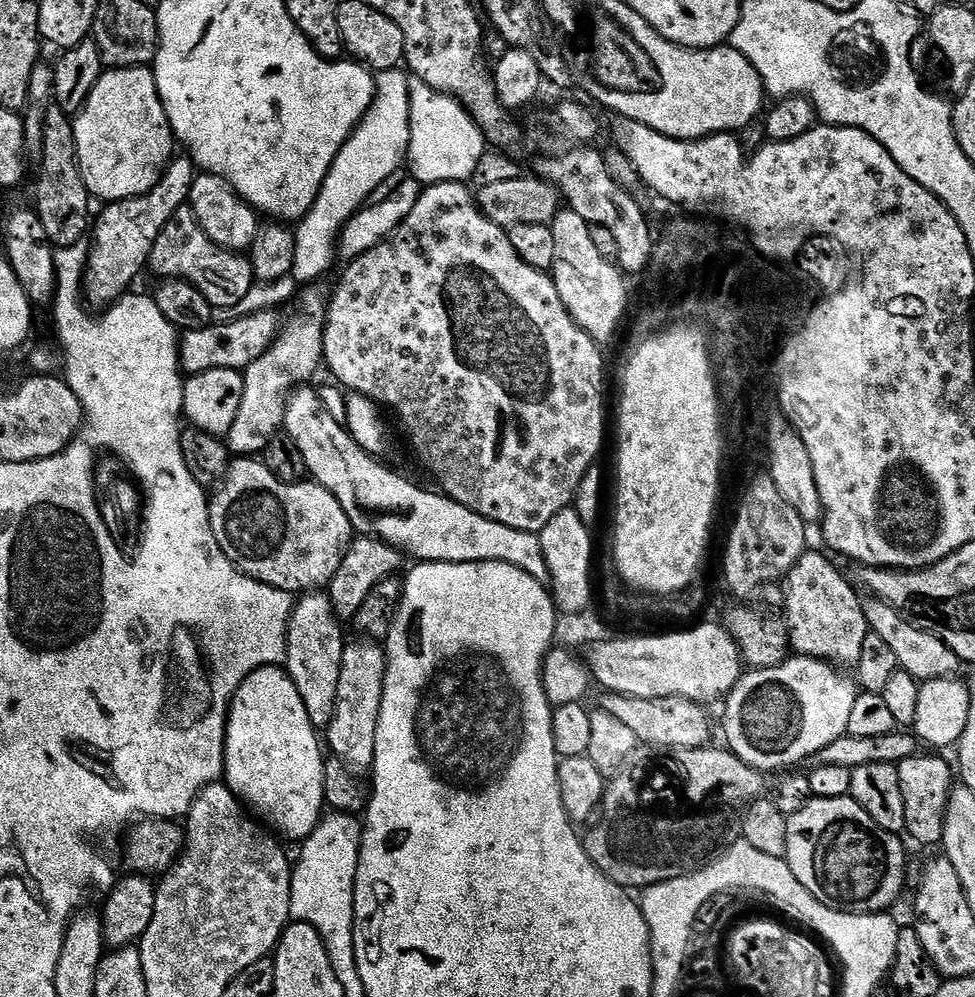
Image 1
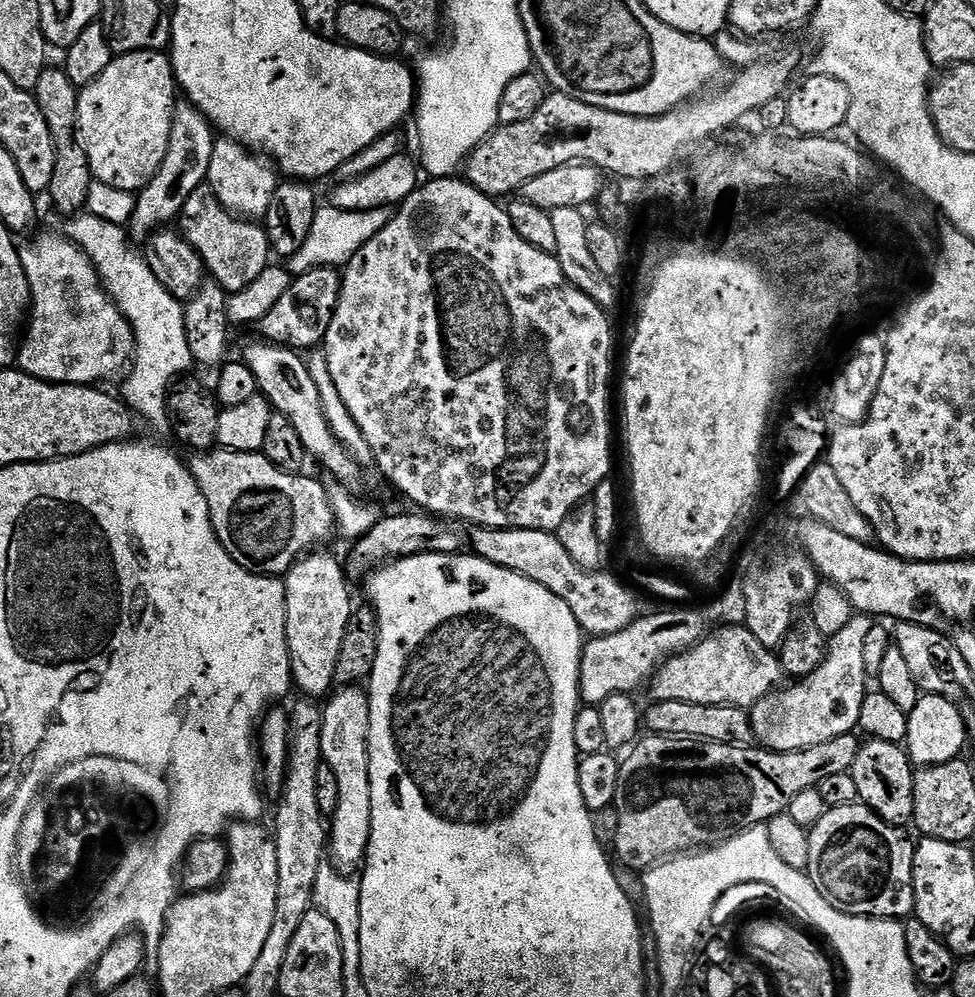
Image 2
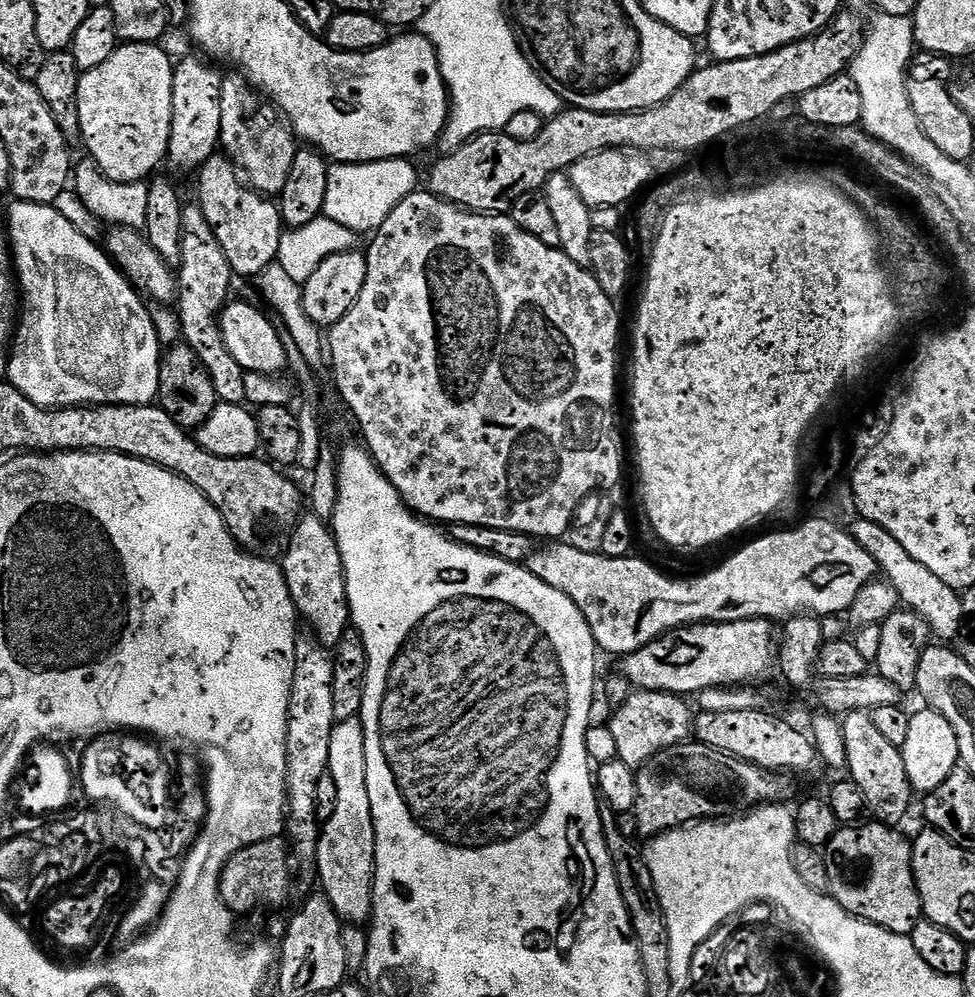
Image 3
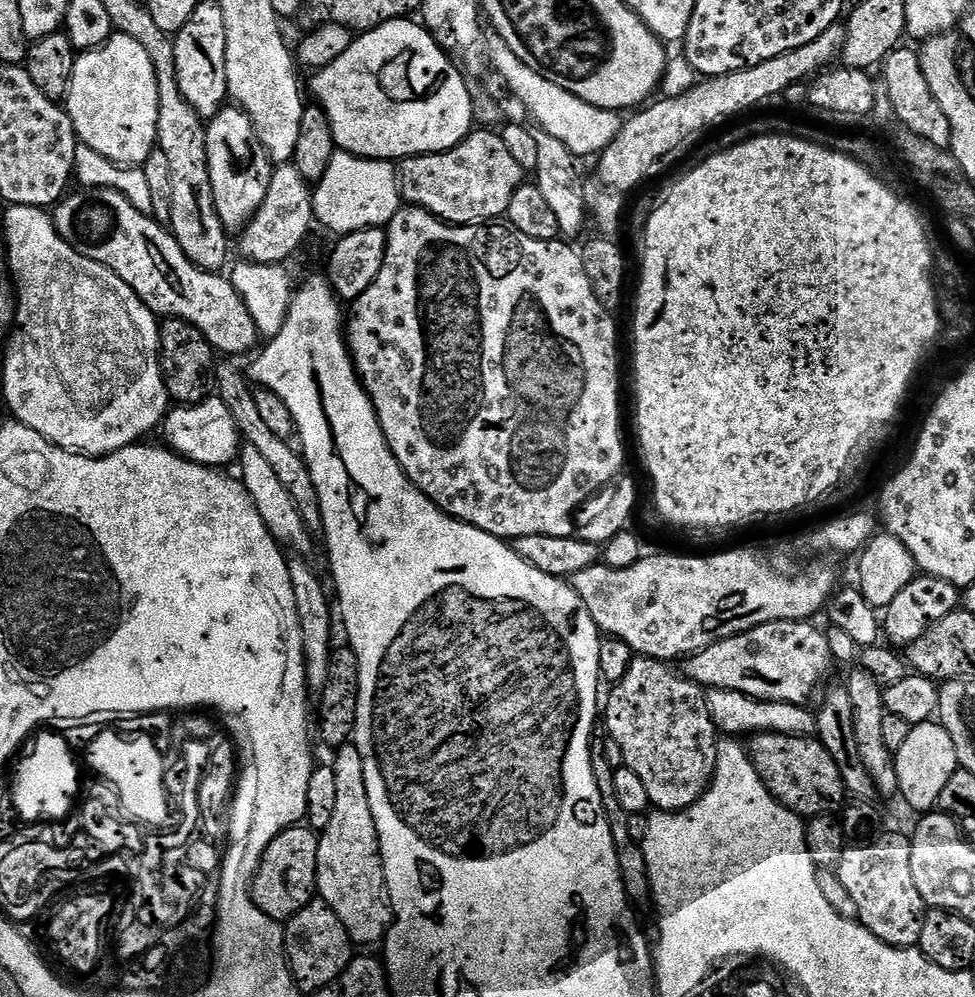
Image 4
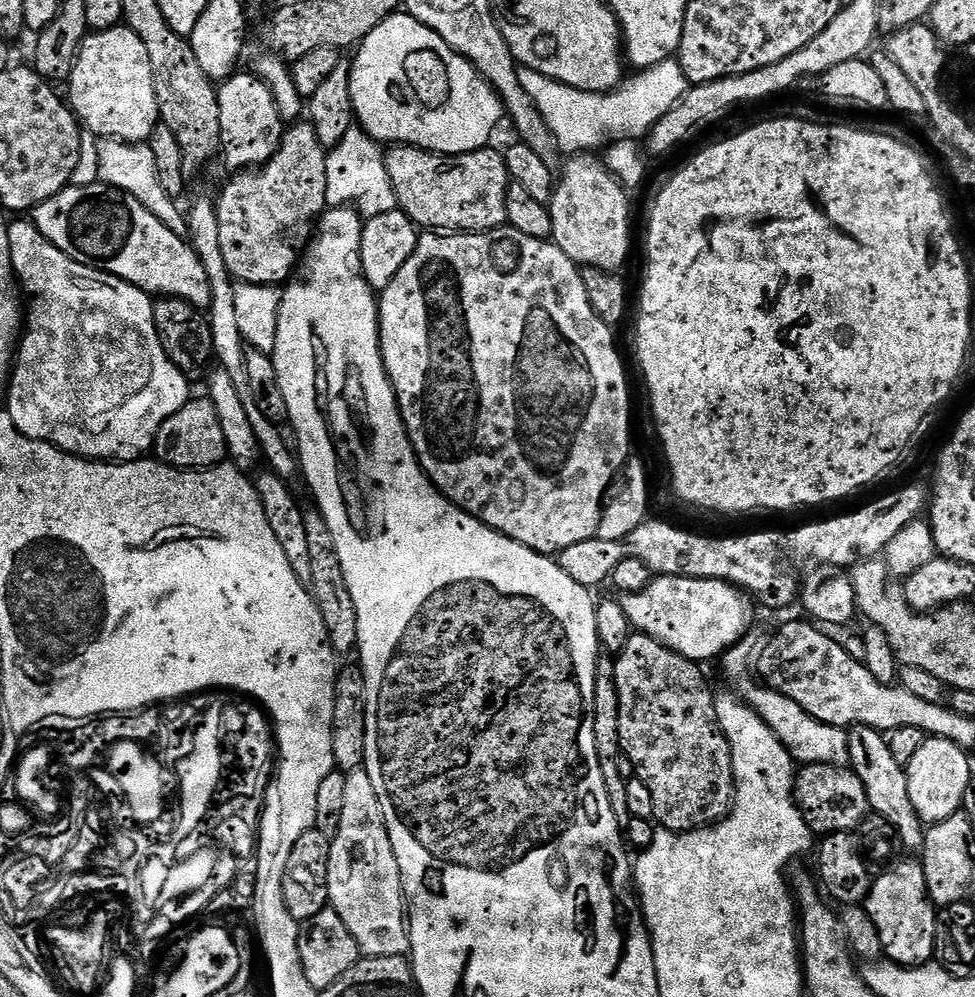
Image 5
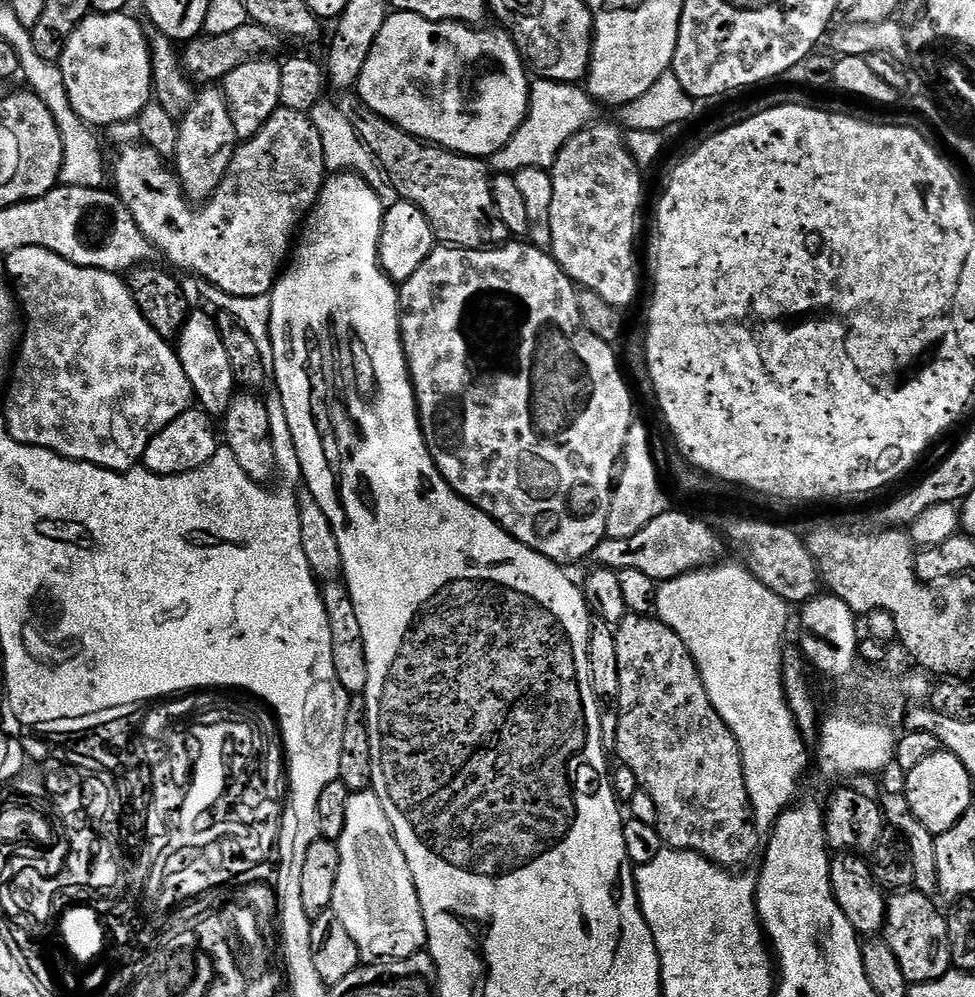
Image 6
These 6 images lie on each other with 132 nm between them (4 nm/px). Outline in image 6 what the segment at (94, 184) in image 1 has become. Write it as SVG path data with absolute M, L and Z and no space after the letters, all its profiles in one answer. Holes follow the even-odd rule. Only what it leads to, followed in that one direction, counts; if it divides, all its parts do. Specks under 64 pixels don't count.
M124 12L114 14L90 14L70 34L59 58L66 94L70 94L70 106L89 126L109 126L112 123L135 120L141 110L153 99L152 53L148 50L149 37L144 36L140 24L134 17Z

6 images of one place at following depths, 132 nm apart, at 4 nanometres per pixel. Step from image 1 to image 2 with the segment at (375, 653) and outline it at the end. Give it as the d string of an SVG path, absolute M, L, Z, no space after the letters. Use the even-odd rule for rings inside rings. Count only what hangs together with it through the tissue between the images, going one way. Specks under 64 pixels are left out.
M344 686L331 693L322 711L323 763L334 772L338 786L336 810L330 816L330 860L342 873L352 874L363 865L370 828L370 702L360 686Z

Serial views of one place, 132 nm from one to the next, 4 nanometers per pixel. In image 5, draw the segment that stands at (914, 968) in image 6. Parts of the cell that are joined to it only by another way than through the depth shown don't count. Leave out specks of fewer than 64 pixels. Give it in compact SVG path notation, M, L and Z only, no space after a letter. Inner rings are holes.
M908 858L908 859L912 859L912 860L904 860L901 862L901 864L893 863L891 866L888 866L888 867L893 866L893 868L886 869L885 872L882 873L880 877L878 877L878 878L875 877L875 879L872 880L872 888L868 891L868 899L863 901L862 908L865 908L865 910L868 911L868 912L866 912L867 920L872 922L874 924L874 926L877 927L878 938L880 938L882 940L882 946L884 947L883 955L885 957L887 957L887 959L889 961L891 961L891 963L900 964L900 965L902 965L903 968L918 968L918 967L920 967L921 964L929 963L929 961L931 961L933 959L933 957L935 957L937 955L937 952L938 952L938 927L936 928L936 912L938 912L938 908L937 908L937 905L932 903L932 897L928 895L928 887L926 886L926 874L924 873L923 863L921 863L921 861L919 859L916 859L916 858Z

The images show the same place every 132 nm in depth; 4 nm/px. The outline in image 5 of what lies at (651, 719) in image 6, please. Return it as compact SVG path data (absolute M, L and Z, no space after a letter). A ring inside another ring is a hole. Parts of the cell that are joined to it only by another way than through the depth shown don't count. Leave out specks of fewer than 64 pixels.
M634 634L626 642L626 646L618 654L616 660L616 685L618 686L618 734L620 735L620 751L630 762L634 762L636 779L650 790L650 798L654 801L652 811L655 823L665 832L696 832L699 828L706 828L720 823L728 815L733 803L736 783L734 782L734 770L732 769L732 751L728 745L728 739L722 734L720 723L716 717L716 702L714 692L708 689L708 680L699 663L687 660L682 654L670 650L662 642L658 642L649 636Z

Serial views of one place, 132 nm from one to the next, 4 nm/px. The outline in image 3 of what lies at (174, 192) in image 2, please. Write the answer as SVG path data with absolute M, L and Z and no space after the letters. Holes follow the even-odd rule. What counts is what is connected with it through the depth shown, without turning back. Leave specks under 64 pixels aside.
M196 56L186 57L174 68L174 114L170 122L170 142L166 164L176 172L195 173L208 159L217 155L220 148L222 72L211 68L216 66L209 63L207 59Z

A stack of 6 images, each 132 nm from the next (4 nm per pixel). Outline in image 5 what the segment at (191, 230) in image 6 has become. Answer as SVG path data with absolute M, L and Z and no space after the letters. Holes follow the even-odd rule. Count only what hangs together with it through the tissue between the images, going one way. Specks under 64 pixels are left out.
M296 122L285 131L280 139L280 149L267 164L233 175L236 177L233 178L232 184L225 186L224 193L221 194L220 200L218 199L222 258L225 259L226 270L233 281L241 284L280 286L295 273L308 241L316 231L316 221L329 207L326 200L327 158L328 152L318 142L312 124Z

